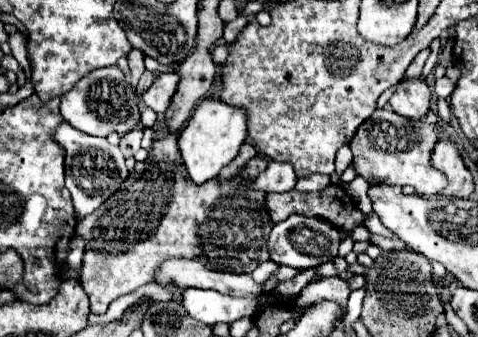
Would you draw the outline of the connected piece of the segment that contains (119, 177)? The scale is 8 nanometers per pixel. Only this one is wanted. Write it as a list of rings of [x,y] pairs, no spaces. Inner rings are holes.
[[[62,122],[56,128],[54,142],[58,142],[64,148],[64,168],[66,168],[66,188],[72,194],[74,210],[80,218],[92,214],[102,202],[106,202],[124,182],[128,176],[128,168],[124,164],[124,154],[118,146],[112,146],[106,138],[96,138],[88,134],[80,134],[78,130],[72,130],[70,124]],[[86,166],[102,166],[100,170],[86,170]]]

